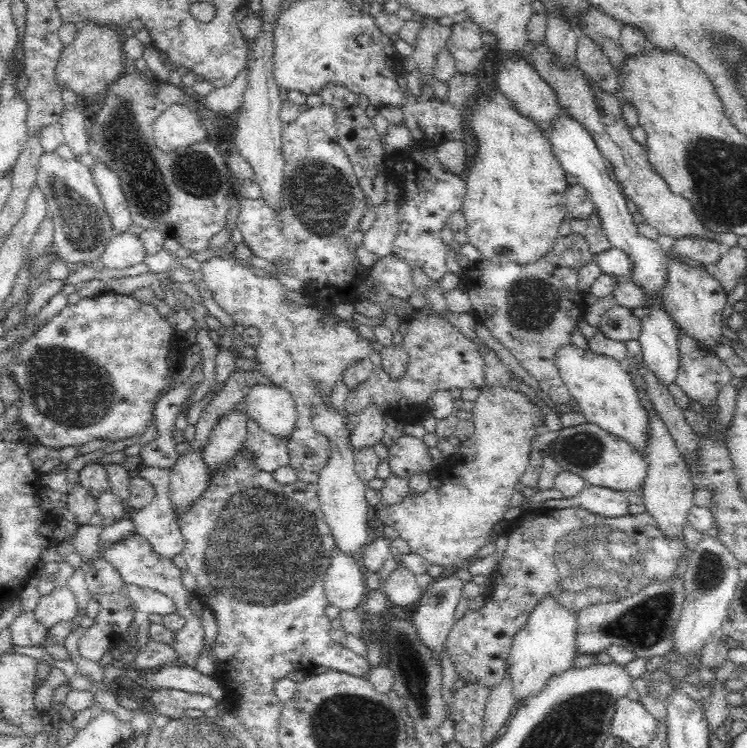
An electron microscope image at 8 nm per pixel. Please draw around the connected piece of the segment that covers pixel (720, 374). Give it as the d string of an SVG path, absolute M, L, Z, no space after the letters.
M686 335L678 337L678 344L680 360L675 383L701 406L711 406L720 388L730 382L730 369L715 355L702 355L694 339Z

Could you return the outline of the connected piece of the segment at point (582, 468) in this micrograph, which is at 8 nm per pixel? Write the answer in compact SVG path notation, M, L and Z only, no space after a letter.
M588 422L571 428L563 427L546 449L562 470L582 477L587 485L634 492L635 488L643 485L647 473L648 463L628 441Z

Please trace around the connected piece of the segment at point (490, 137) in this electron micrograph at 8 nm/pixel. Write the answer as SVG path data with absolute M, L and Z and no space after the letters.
M488 90L486 96L478 98L470 116L468 126L478 144L474 166L470 166L466 176L467 192L461 212L466 218L465 234L468 243L476 247L481 258L505 265L506 263L528 264L546 256L554 246L559 228L567 209L565 193L569 184L567 174L553 154L546 133L529 117L525 117L498 90Z

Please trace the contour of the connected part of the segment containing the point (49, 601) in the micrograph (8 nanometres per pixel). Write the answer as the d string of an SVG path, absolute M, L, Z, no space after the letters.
M62 587L42 596L34 611L38 614L38 623L50 629L58 622L73 623L78 618L78 609L74 593L68 587Z

